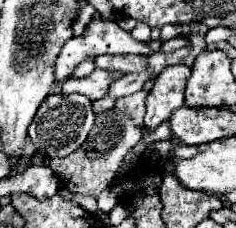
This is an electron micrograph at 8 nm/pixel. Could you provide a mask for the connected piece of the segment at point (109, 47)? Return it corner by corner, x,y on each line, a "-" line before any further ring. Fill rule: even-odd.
93,19
83,35
69,39
55,63
55,79
67,79
73,69
89,55
101,53
137,53
149,55
149,41
137,41
111,19

